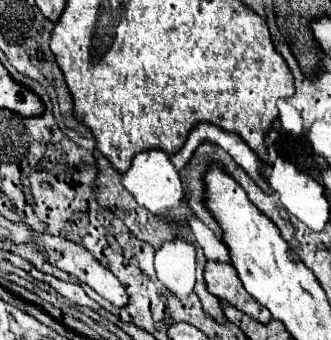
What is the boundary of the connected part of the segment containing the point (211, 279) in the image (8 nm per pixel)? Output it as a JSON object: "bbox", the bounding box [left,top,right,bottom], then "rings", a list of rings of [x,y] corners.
{"bbox":[204,261,270,323],"rings":[[[208,261],[204,267],[204,281],[206,287],[224,303],[234,305],[236,309],[244,311],[246,315],[252,315],[260,323],[270,321],[270,313],[256,303],[256,299],[242,287],[234,267],[228,263],[218,263],[218,261]]]}

